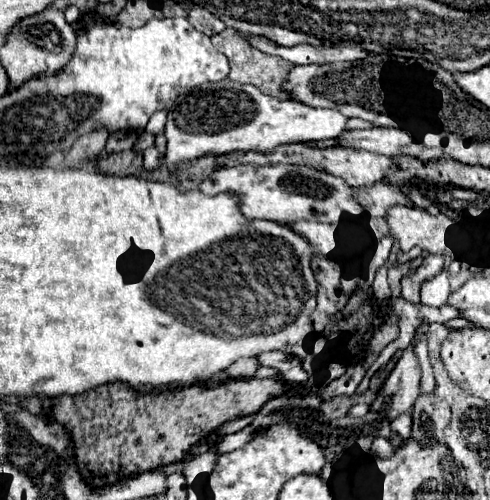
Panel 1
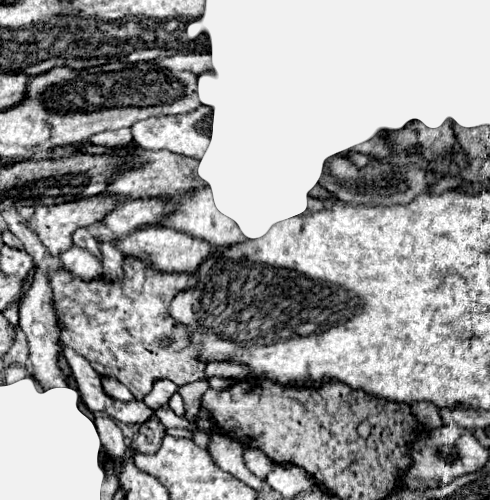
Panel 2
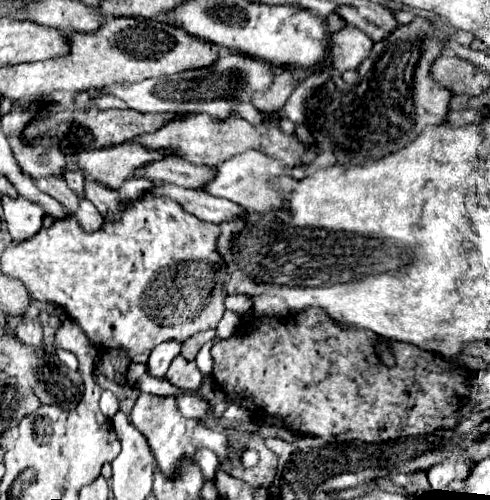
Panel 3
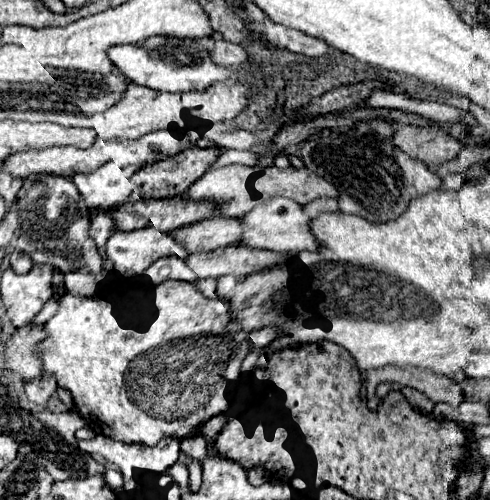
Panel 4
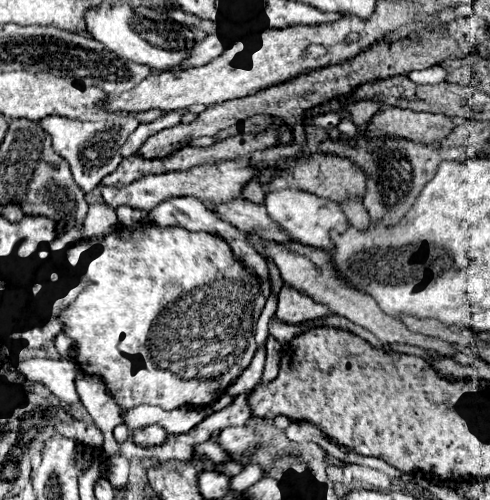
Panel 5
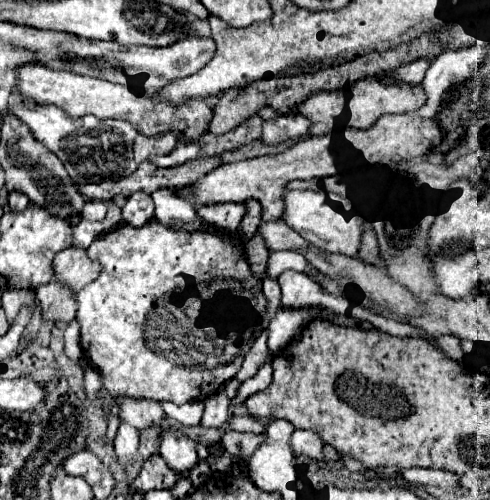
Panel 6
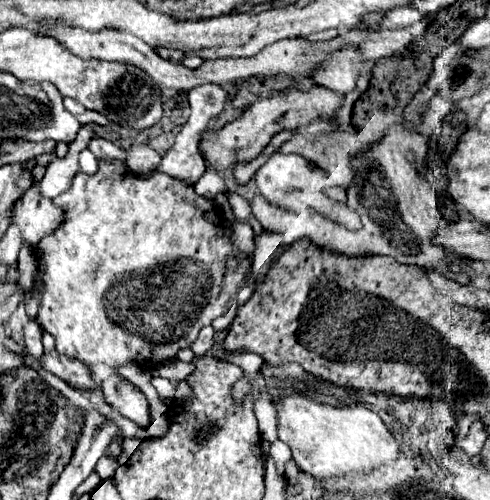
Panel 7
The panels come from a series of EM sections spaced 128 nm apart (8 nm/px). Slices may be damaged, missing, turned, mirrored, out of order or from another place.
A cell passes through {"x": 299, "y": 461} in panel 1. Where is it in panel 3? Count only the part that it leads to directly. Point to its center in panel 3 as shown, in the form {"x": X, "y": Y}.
{"x": 172, "y": 440}

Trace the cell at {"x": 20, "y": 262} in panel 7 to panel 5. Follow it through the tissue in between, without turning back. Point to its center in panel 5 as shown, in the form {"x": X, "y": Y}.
{"x": 64, "y": 345}

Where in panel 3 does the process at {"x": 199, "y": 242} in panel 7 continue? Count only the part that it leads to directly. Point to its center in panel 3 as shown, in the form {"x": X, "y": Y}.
{"x": 160, "y": 277}

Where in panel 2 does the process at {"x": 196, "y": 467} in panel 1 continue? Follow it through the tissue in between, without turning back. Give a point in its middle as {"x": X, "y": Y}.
{"x": 229, "y": 455}

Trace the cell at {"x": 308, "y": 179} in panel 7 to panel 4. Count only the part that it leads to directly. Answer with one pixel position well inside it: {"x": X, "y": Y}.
{"x": 279, "y": 223}

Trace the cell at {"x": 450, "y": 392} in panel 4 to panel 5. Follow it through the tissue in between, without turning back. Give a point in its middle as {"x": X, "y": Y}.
{"x": 311, "y": 271}

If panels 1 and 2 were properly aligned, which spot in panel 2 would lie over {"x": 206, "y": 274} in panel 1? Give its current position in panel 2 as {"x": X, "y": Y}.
{"x": 263, "y": 294}

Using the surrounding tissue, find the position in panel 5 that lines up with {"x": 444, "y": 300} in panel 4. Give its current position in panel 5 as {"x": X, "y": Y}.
{"x": 439, "y": 262}

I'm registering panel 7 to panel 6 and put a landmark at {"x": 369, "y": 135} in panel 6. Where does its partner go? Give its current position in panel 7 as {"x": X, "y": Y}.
{"x": 304, "y": 90}

